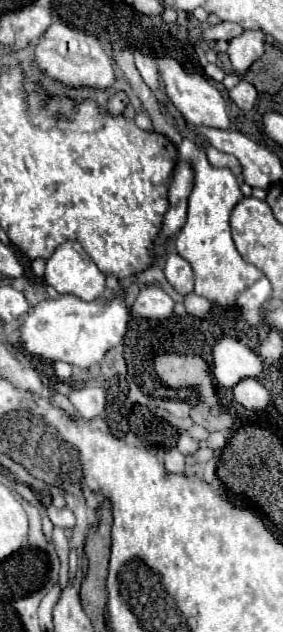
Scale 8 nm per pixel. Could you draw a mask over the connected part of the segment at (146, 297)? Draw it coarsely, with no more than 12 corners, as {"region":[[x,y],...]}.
{"region":[[158,284],[140,288],[132,310],[168,318],[174,300]]}

